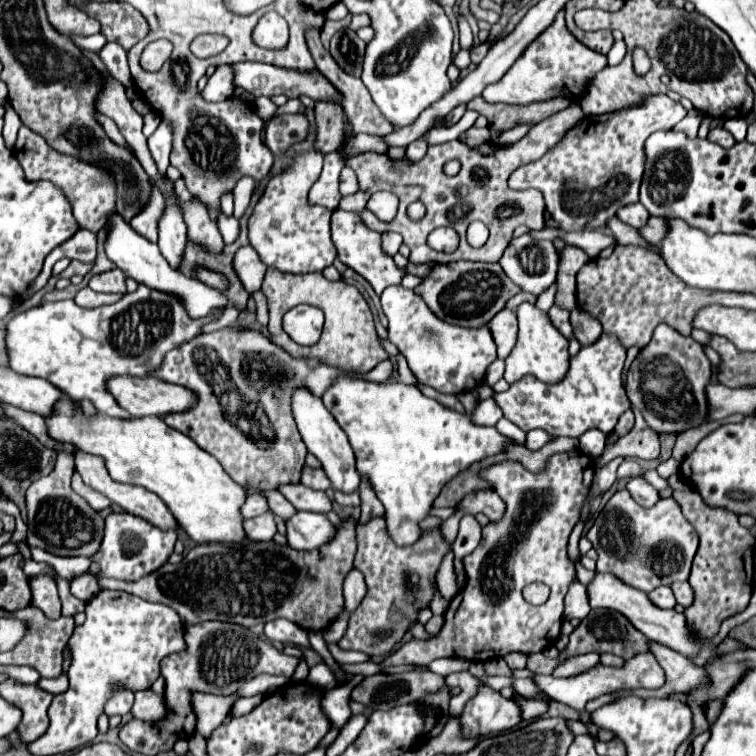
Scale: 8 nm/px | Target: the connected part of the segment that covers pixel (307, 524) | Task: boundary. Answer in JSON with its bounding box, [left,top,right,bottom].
[287,512,337,552]

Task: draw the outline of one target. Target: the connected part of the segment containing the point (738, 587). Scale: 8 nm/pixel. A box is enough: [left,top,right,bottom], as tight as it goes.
[673,490,755,638]

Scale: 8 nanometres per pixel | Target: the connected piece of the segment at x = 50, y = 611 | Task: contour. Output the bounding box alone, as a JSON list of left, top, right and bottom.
[29,574,61,618]

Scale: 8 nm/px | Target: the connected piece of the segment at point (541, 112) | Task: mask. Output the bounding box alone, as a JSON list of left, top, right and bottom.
[467,96,573,132]

